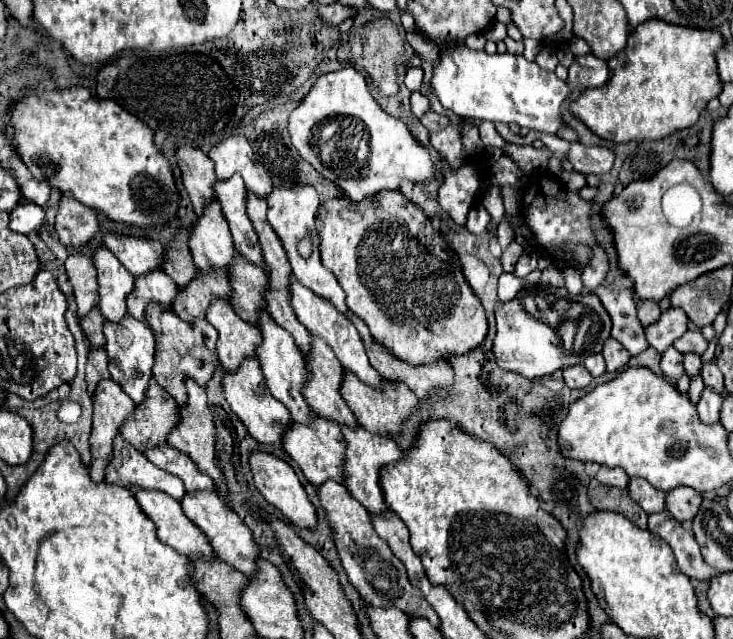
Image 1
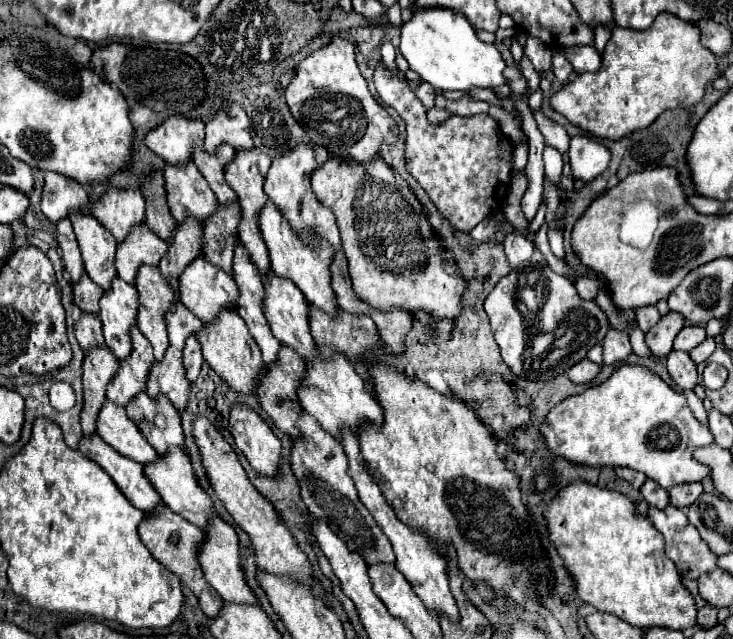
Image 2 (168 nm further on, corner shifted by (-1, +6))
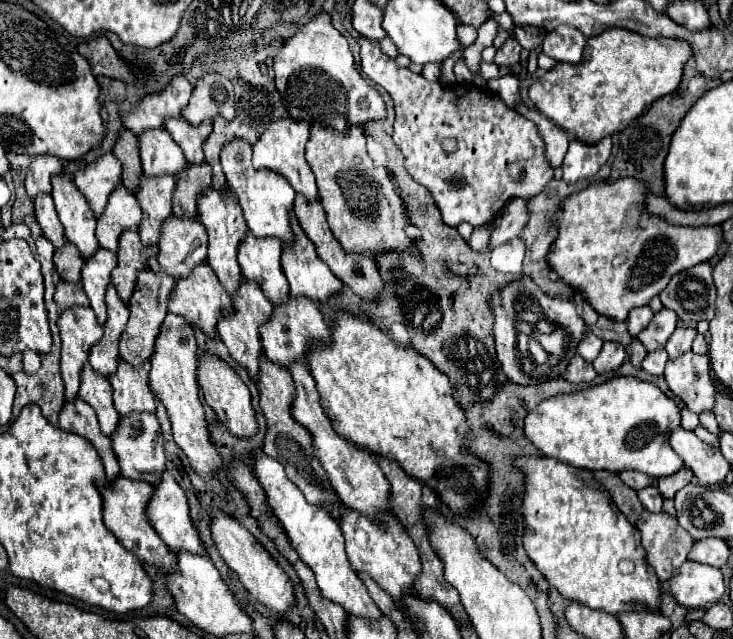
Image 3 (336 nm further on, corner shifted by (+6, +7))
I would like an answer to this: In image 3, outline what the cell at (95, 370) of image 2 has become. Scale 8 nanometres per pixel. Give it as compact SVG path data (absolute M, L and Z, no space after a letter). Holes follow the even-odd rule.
M73 305L61 311L59 319L59 333L61 333L61 377L65 383L65 399L73 401L79 393L79 383L81 383L81 369L89 359L89 349L93 343L97 343L101 339L101 325L97 323L93 309L91 307L81 307L81 305Z

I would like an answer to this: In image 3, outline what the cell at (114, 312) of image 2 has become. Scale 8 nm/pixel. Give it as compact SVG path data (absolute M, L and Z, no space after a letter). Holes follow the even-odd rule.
M97 247L97 251L89 259L83 259L81 285L89 297L89 305L93 307L99 325L103 325L107 317L105 287L111 281L111 271L115 265L117 265L115 253L105 251L103 247Z

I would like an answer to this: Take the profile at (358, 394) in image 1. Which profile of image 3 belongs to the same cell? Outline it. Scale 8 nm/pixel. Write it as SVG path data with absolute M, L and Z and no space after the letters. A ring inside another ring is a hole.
M299 223L293 227L293 239L297 239L297 247L293 247L293 251L285 251L285 247L281 247L281 267L289 281L291 295L305 295L319 303L333 291L339 291L343 283L319 259L313 243L305 231L301 231Z

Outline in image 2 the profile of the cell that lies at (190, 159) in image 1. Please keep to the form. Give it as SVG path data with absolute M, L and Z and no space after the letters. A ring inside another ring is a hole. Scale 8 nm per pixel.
M170 116L148 132L146 146L168 164L184 168L192 162L196 148L204 150L204 124L200 120L186 120L184 116Z

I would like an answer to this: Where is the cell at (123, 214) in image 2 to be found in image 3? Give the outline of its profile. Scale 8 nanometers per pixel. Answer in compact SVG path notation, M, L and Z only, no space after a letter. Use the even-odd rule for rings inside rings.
M105 153L91 165L75 173L75 185L87 197L95 217L99 217L107 205L111 191L121 183L121 163L113 153Z

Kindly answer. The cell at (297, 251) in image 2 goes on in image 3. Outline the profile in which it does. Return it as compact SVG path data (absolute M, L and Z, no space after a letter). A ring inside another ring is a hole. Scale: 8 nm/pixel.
M233 139L223 145L221 165L223 165L223 173L227 177L227 183L231 185L233 193L237 195L239 205L243 209L243 217L245 217L247 227L251 229L253 235L277 237L281 243L291 241L293 233L289 227L289 211L293 211L295 191L287 183L285 177L281 177L273 171L255 169L251 163L251 153L253 153L253 145L247 139Z

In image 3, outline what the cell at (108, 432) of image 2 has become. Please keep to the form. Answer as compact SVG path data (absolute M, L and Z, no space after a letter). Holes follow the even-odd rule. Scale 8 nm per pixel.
M85 363L85 371L81 375L79 395L85 403L89 403L95 409L101 431L105 435L111 435L119 423L119 415L113 407L113 391L109 381L103 379L103 375L97 375L97 371L89 367L89 363Z

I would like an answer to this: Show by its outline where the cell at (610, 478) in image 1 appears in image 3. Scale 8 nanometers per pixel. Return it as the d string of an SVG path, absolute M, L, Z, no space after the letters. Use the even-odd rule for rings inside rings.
M623 471L623 473L619 473L619 477L623 479L623 483L627 483L635 491L643 489L643 487L649 487L649 485L655 483L655 479L651 479L645 473L639 473L639 471Z

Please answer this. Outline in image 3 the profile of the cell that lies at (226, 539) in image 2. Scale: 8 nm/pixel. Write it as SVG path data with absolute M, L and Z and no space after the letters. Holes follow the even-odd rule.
M165 473L161 477L161 481L155 485L153 495L151 495L151 503L147 503L147 519L151 519L153 529L159 533L159 537L163 539L163 543L167 547L185 549L185 551L195 553L195 555L207 555L207 551L205 551L205 547L203 547L203 543L199 539L199 533L191 523L187 497L185 497L183 489L177 485L177 481L173 479L171 473Z

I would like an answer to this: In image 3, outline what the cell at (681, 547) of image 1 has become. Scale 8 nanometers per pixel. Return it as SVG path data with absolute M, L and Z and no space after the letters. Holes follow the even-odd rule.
M643 511L637 519L637 529L649 565L655 569L659 581L665 583L673 571L687 561L693 539L689 539L689 533L667 513Z

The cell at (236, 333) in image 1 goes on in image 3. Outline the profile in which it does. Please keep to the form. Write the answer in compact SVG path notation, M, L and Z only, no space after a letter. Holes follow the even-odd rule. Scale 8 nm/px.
M171 213L167 221L163 221L161 225L157 247L159 247L159 253L155 257L153 267L157 267L163 273L169 273L171 277L181 277L181 275L187 275L195 265L207 261L207 231L197 217L189 217L189 215L177 217Z

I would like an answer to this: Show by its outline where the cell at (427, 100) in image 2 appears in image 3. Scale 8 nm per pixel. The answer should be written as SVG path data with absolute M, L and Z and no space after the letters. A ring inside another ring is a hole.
M427 63L427 65L423 65L423 77L429 81L437 81L443 73L441 69L443 69L443 63Z

